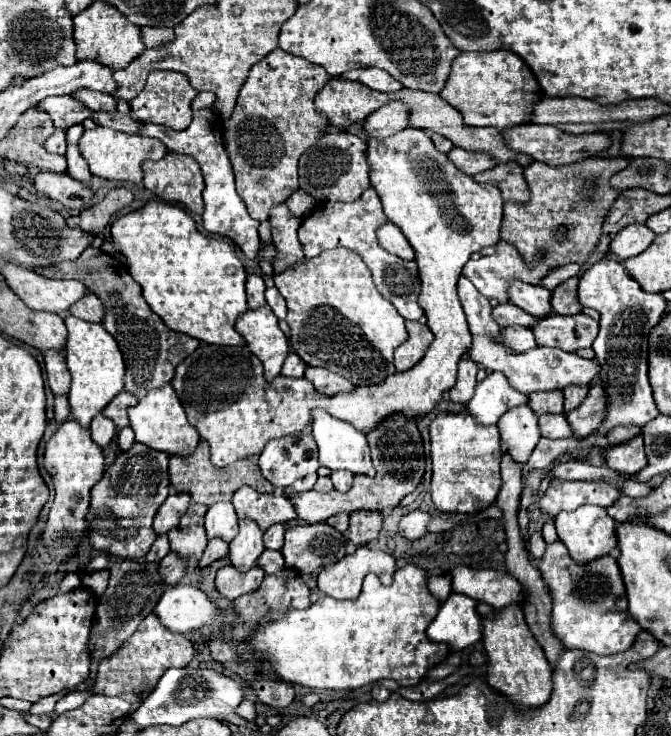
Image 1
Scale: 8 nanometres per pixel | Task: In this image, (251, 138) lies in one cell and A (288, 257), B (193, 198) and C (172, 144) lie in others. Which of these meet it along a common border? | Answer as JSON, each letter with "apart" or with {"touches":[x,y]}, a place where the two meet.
{"A":{"touches":[272,209]},"B":"apart","C":{"touches":[234,177]}}

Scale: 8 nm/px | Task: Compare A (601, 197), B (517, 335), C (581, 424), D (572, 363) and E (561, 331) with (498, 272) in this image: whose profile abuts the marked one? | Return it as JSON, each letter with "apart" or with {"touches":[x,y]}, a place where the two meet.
{"A":{"touches":[522,260]},"B":"apart","C":"apart","D":{"touches":[475,286]},"E":"apart"}

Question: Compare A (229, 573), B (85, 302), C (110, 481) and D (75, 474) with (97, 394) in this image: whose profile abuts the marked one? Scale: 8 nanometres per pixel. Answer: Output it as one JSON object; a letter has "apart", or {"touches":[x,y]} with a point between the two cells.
{"A":"apart","B":{"touches":[81,318]},"C":"apart","D":{"touches":[79,422]}}

